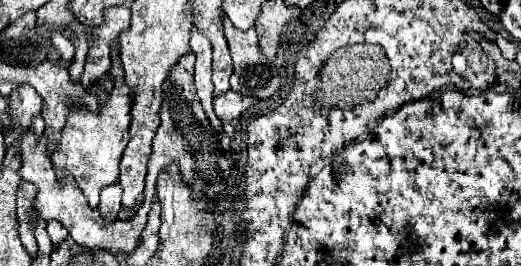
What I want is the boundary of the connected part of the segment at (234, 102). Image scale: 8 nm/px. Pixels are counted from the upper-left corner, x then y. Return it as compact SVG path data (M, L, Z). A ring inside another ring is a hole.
M226 92L222 96L216 96L214 98L214 112L216 116L222 120L222 128L224 132L234 138L236 136L236 130L234 126L238 124L240 116L244 110L248 110L250 106L254 106L258 100L252 98L252 96L242 96L242 94L236 94L236 92Z

